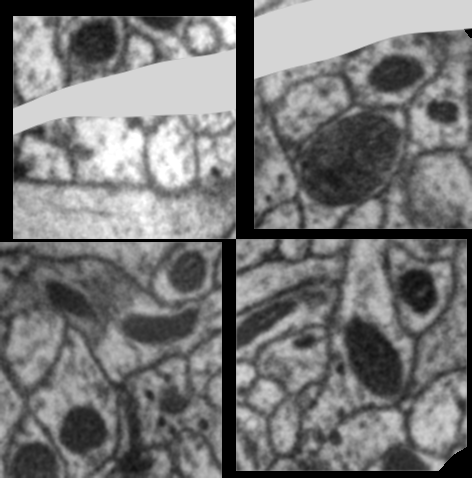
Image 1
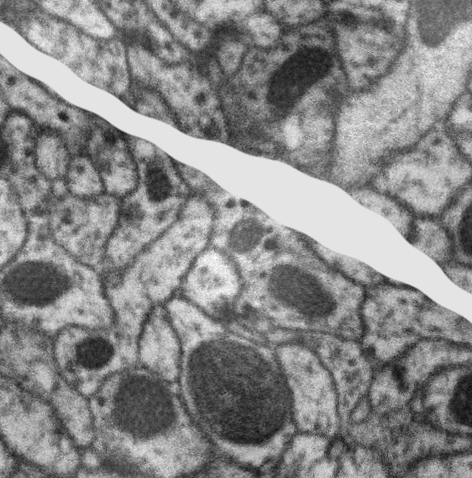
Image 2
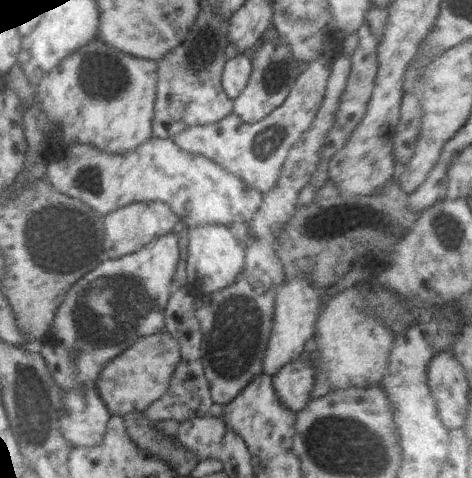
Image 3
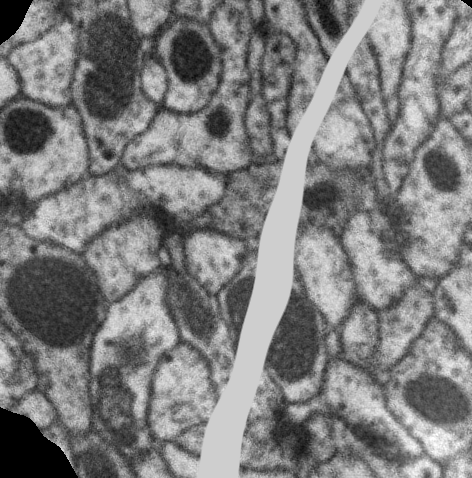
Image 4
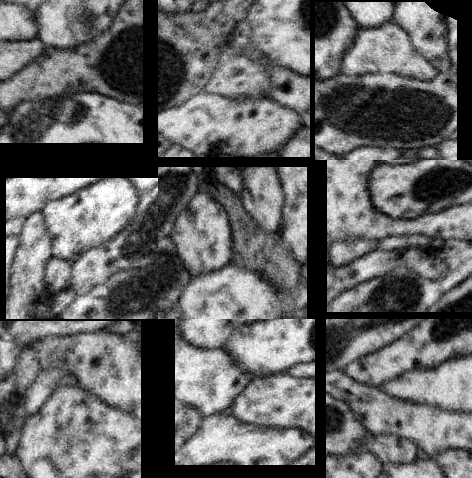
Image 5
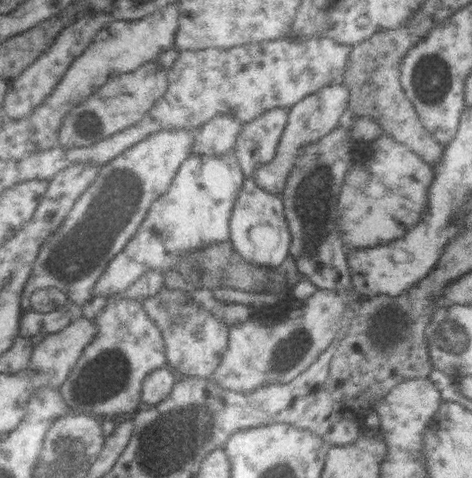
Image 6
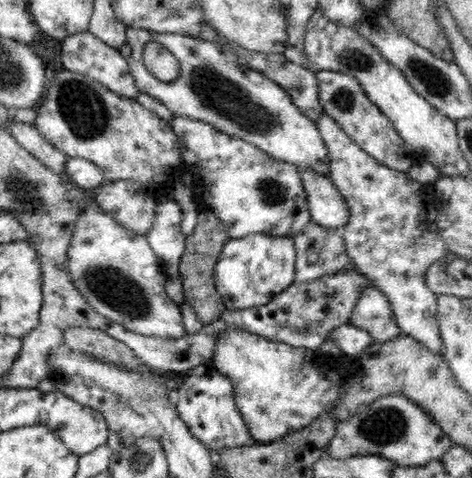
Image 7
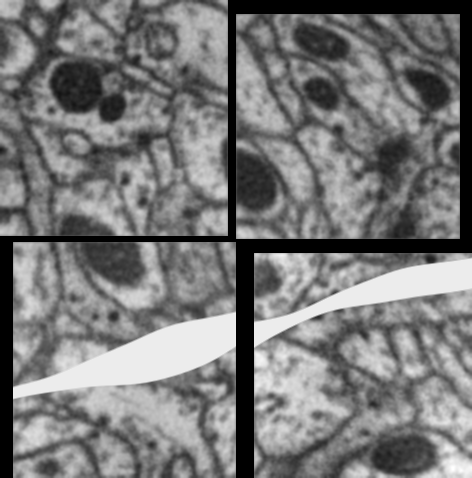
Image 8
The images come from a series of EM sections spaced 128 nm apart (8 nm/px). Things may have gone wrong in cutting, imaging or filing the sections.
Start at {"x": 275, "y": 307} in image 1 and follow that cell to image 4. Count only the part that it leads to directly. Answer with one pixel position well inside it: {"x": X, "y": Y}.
{"x": 211, "y": 139}

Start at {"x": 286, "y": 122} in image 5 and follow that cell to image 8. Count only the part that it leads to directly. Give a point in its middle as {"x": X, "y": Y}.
{"x": 90, "y": 227}

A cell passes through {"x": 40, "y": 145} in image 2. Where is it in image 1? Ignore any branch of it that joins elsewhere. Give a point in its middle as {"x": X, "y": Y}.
{"x": 285, "y": 427}

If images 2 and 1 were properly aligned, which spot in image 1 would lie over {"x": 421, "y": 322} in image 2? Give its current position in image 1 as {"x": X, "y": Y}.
{"x": 177, "y": 28}

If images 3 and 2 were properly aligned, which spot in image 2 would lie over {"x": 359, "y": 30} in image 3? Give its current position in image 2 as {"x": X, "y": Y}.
{"x": 116, "y": 22}

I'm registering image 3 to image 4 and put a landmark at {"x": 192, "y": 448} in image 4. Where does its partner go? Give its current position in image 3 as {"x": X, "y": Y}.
{"x": 133, "y": 428}

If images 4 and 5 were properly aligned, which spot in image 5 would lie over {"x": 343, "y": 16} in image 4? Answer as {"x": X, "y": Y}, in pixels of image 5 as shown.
{"x": 465, "y": 335}

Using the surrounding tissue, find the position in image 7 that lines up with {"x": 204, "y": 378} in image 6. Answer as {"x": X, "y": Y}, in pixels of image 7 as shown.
{"x": 94, "y": 219}

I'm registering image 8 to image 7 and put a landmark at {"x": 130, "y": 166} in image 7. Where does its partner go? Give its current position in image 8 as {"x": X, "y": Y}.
{"x": 117, "y": 132}

